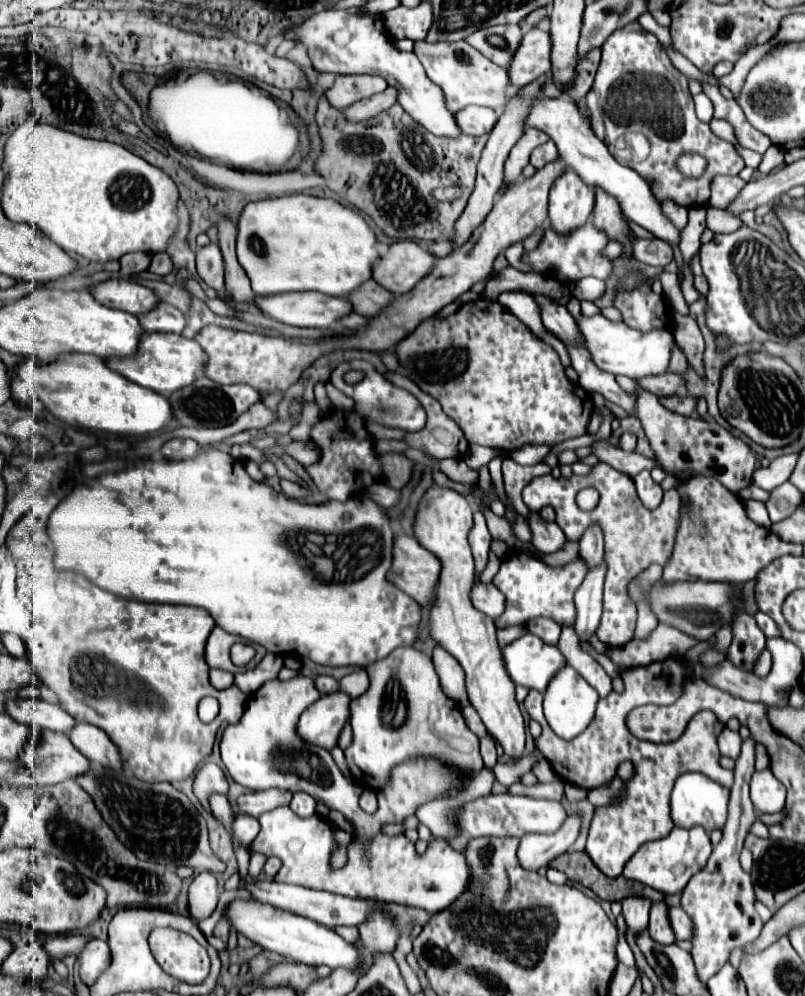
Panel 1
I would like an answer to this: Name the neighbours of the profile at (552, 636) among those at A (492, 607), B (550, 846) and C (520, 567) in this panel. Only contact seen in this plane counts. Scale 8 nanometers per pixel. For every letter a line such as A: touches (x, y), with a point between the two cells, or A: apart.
A: apart
B: apart
C: touches (546, 617)

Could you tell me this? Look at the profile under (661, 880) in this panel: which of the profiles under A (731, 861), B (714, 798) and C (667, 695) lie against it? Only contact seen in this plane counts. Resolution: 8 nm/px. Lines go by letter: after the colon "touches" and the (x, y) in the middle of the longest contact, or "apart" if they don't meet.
A: touches (700, 870)
B: touches (693, 826)
C: touches (641, 846)

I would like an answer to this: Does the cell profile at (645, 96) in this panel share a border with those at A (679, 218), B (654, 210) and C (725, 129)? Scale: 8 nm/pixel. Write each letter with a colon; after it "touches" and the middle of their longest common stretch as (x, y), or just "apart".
A: touches (675, 202)
B: touches (643, 178)
C: touches (719, 136)

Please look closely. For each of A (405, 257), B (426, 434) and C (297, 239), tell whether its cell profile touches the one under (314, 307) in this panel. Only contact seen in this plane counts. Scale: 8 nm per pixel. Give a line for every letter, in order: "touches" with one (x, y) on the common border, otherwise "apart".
A: apart
B: apart
C: touches (302, 291)

